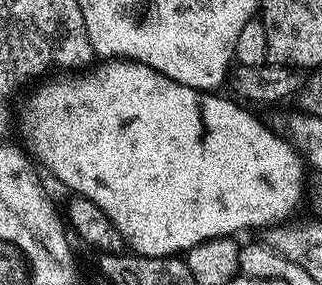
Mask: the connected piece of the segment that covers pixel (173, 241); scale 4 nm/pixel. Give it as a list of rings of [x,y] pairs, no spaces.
[[[110,60],[98,65],[86,72],[91,74],[83,73],[80,76],[83,78],[76,82],[54,82],[39,90],[38,95],[31,100],[30,107],[26,110],[26,140],[30,144],[29,153],[39,163],[42,161],[68,189],[74,190],[70,192],[92,200],[92,204],[96,204],[106,213],[108,220],[112,220],[112,224],[120,228],[120,232],[126,238],[127,247],[135,255],[144,258],[168,258],[181,255],[196,244],[207,242],[210,238],[238,236],[241,230],[258,230],[261,226],[274,228],[285,223],[282,221],[297,208],[298,201],[301,198],[303,201],[304,159],[302,155],[295,149],[293,142],[287,140],[281,133],[273,134],[252,111],[245,110],[250,108],[239,104],[233,97],[221,98],[221,93],[218,92],[199,93],[139,62]]]

